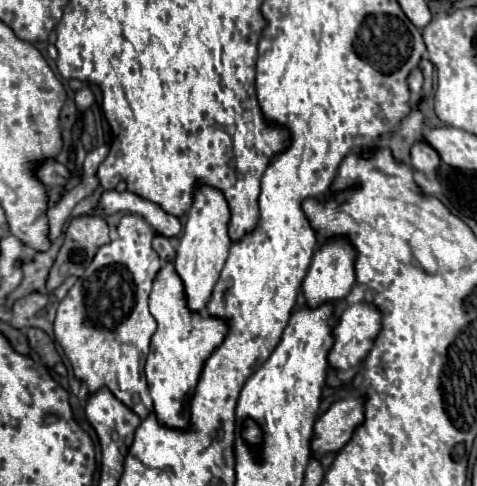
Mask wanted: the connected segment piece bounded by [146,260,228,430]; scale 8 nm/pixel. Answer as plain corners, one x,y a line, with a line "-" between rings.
168,260
156,274
150,292
150,314
158,328
152,336
150,354
146,358
146,380
150,396
154,400
154,414
166,428
188,430
190,428
190,402
210,354
224,342
228,334
228,322
216,316
204,316
188,308
184,282
180,280
174,262

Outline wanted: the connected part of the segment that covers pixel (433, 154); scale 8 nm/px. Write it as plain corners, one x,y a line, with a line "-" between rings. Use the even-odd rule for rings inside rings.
416,140
412,146
412,166
416,170
422,170
428,178
434,178
434,170
440,164
438,152
424,140

